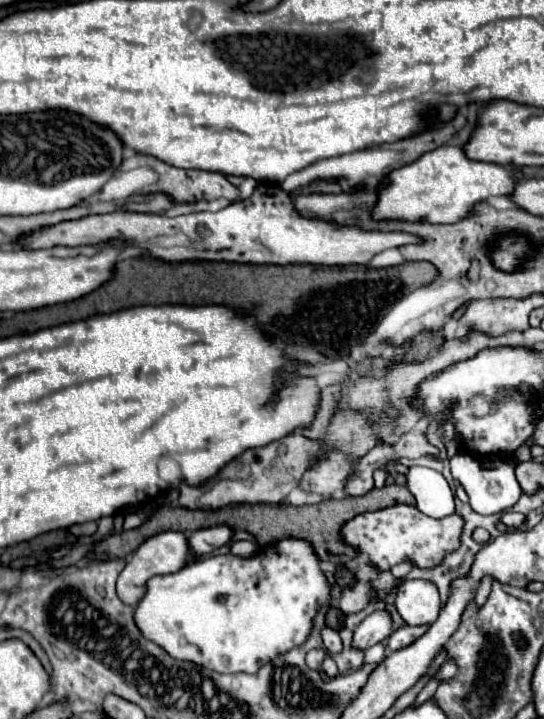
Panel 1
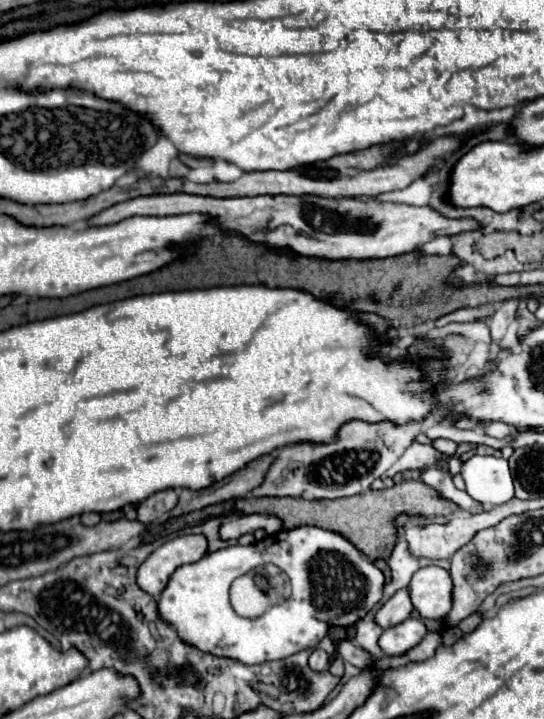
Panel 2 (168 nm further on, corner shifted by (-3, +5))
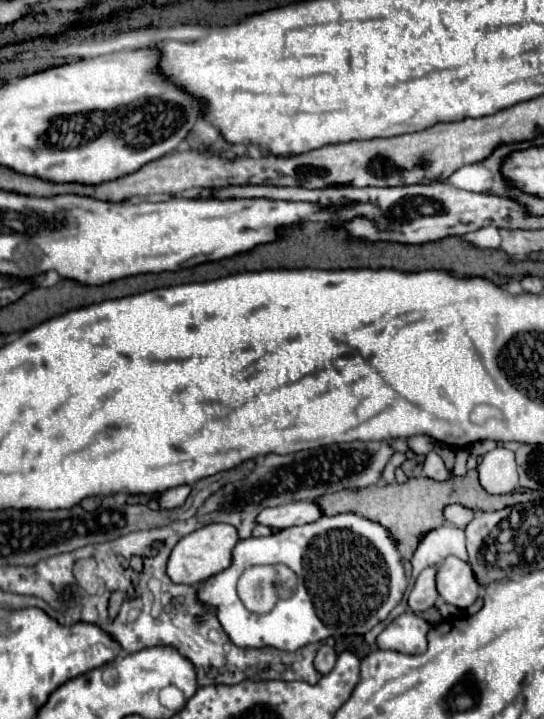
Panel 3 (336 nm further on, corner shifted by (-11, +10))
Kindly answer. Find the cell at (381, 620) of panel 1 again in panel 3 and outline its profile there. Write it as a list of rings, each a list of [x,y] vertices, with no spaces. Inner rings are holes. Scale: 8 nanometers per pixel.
[[[426,568],[420,572],[420,576],[414,582],[414,588],[408,594],[408,610],[424,612],[434,606],[434,602],[438,598],[434,576],[436,576],[434,568]]]

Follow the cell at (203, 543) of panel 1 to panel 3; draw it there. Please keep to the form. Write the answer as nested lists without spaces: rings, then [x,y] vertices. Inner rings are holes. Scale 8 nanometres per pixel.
[[[300,500],[300,502],[292,502],[292,504],[284,504],[284,506],[264,508],[256,516],[256,522],[264,524],[272,530],[284,530],[284,528],[290,528],[290,526],[316,522],[318,518],[320,518],[318,504],[310,502],[310,500]]]

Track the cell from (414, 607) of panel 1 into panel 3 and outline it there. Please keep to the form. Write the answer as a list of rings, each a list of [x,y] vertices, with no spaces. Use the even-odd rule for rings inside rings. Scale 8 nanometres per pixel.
[[[448,556],[436,568],[436,590],[442,602],[464,610],[478,598],[480,586],[476,584],[474,574],[464,560]]]

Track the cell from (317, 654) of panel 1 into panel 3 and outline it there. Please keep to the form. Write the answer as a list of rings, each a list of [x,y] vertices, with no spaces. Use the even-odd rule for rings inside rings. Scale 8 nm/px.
[[[322,644],[320,650],[316,652],[316,660],[314,660],[314,666],[320,674],[328,674],[336,664],[336,652],[332,646],[328,644]]]

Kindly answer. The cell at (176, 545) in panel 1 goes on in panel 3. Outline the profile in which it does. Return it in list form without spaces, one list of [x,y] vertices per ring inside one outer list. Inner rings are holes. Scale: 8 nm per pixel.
[[[208,524],[202,530],[196,530],[188,536],[184,536],[172,550],[168,564],[166,564],[166,572],[168,578],[174,584],[190,584],[196,586],[200,582],[204,582],[206,578],[226,570],[232,562],[232,548],[238,542],[238,534],[236,528],[230,524]]]

